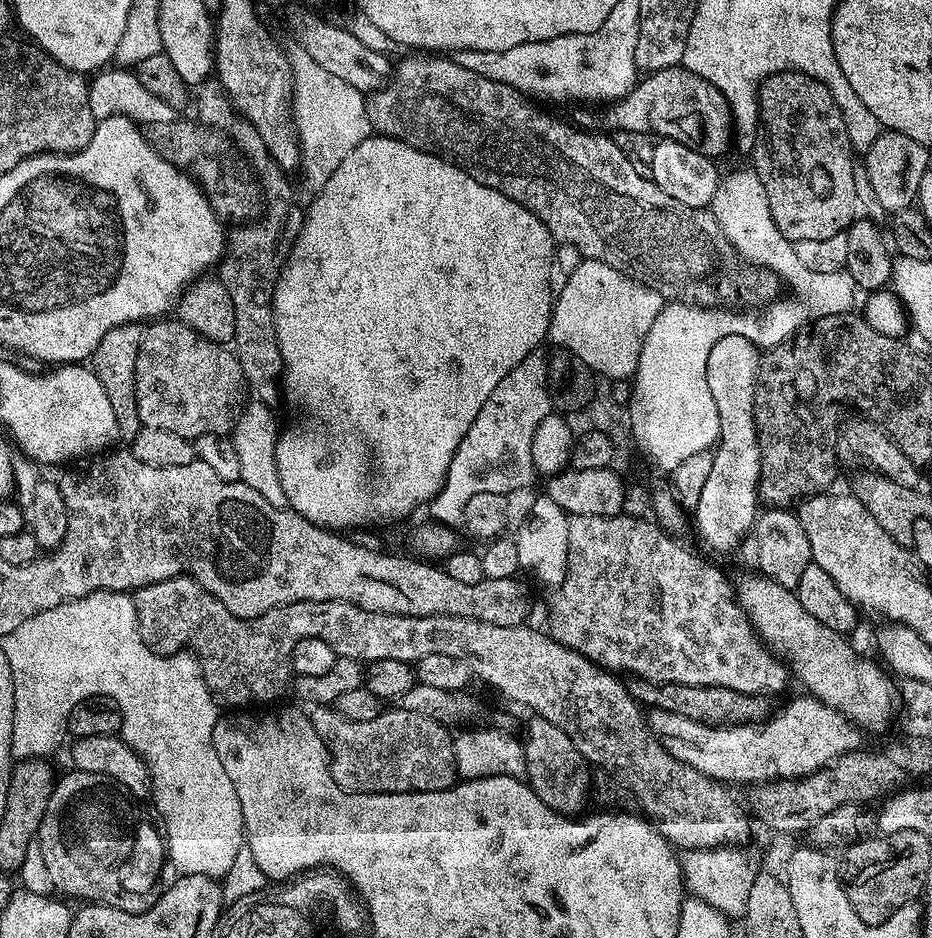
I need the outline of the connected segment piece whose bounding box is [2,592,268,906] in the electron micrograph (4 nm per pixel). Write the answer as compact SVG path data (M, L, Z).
M92 592L88 596L83 596L77 600L66 602L62 606L54 606L54 610L42 610L42 614L34 614L18 630L14 630L10 635L3 637L2 651L6 654L6 662L10 662L10 670L14 678L14 730L12 731L12 754L17 761L31 760L33 758L48 758L52 752L52 688L73 688L84 696L109 696L114 702L118 702L120 713L123 714L122 726L119 735L130 747L135 750L148 764L148 772L152 775L152 786L150 789L151 799L156 799L156 808L160 811L160 820L163 835L166 837L166 856L177 869L181 876L193 876L202 874L213 878L221 878L221 888L223 890L223 900L225 905L249 897L250 894L263 891L268 879L262 874L258 862L254 859L254 852L246 845L246 833L244 830L244 819L242 818L242 806L238 802L238 794L234 790L234 782L230 782L230 777L226 774L226 766L218 758L214 750L212 741L212 728L216 724L218 715L218 701L212 695L211 690L206 686L204 675L200 669L200 661L196 659L191 651L181 650L173 652L170 656L162 656L158 652L152 652L146 646L146 642L140 637L140 631L136 625L136 601L127 592Z

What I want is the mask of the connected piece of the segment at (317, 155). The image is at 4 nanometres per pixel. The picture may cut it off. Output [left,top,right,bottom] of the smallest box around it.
[287,42,374,190]

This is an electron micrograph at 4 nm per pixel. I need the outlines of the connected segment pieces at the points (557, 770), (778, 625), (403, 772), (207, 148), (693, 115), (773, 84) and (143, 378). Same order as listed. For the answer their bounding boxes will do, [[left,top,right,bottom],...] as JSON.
[[522,715,590,817],[734,575,898,729],[307,704,458,792],[146,118,266,221],[604,66,734,158],[750,70,858,242],[136,318,245,438]]

